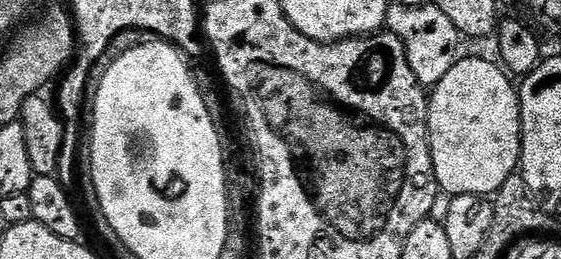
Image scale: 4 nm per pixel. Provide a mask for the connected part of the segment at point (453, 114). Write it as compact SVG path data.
M469 56L466 60L464 58L458 59L451 66L451 70L443 75L443 80L431 88L431 95L428 97L429 145L431 146L431 158L435 166L435 178L437 179L438 189L442 193L449 192L450 197L462 196L463 194L475 194L486 198L492 197L501 189L503 182L507 182L507 178L511 178L518 171L521 162L521 97L519 88L511 79L509 73L501 67L500 63L490 60L484 60L481 56Z

